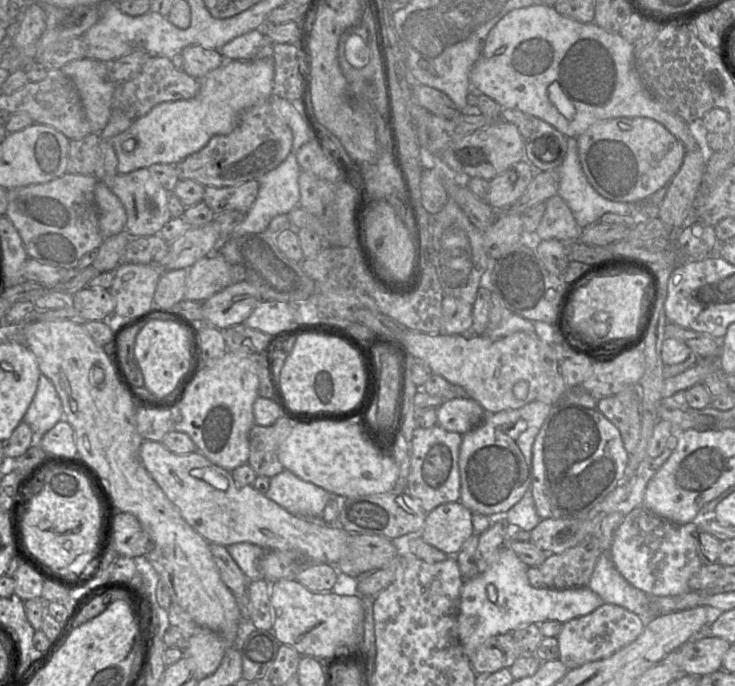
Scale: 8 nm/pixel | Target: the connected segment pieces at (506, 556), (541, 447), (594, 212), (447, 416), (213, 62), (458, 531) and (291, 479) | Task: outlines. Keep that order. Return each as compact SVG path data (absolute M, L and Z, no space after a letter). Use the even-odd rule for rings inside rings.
M504 546L488 570L476 578L464 581L457 618L457 635L468 658L469 654L491 636L512 633L532 623L565 623L590 614L604 603L589 587L535 588L529 582L528 568L511 548Z
M556 403L538 432L532 448L532 495L538 515L548 518L585 519L625 476L629 453L618 428L597 409Z
M567 137L567 152L558 171L560 173L560 184L557 194L569 206L580 228L598 222L608 212L631 216L631 206L634 206L634 203L609 200L600 195L590 184L580 163L577 138Z
M469 396L445 401L437 408L437 424L447 431L465 434L479 425L486 411Z
M189 45L182 49L183 71L200 80L223 64L224 57L218 50L205 49L200 45Z
M460 501L441 504L427 513L420 536L448 556L455 556L473 535L472 515Z
M286 469L270 478L269 489L264 495L289 513L310 519L321 519L328 501L337 498Z

